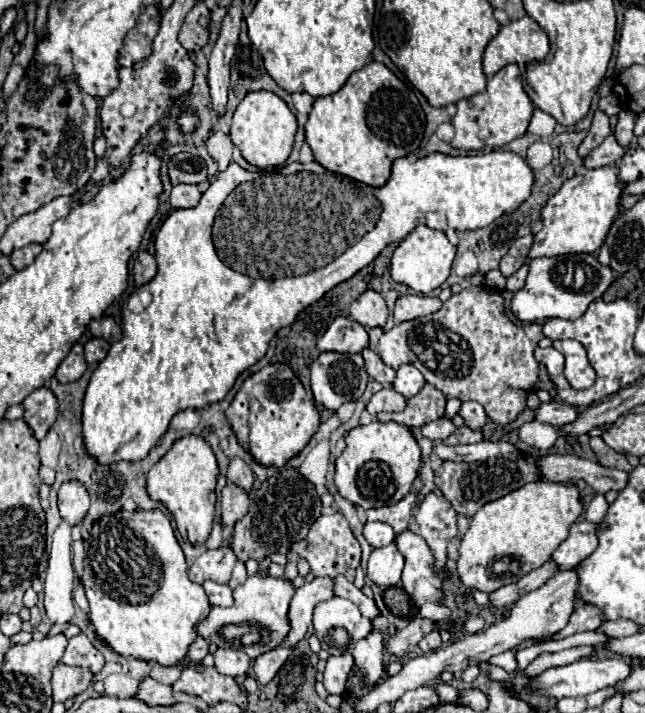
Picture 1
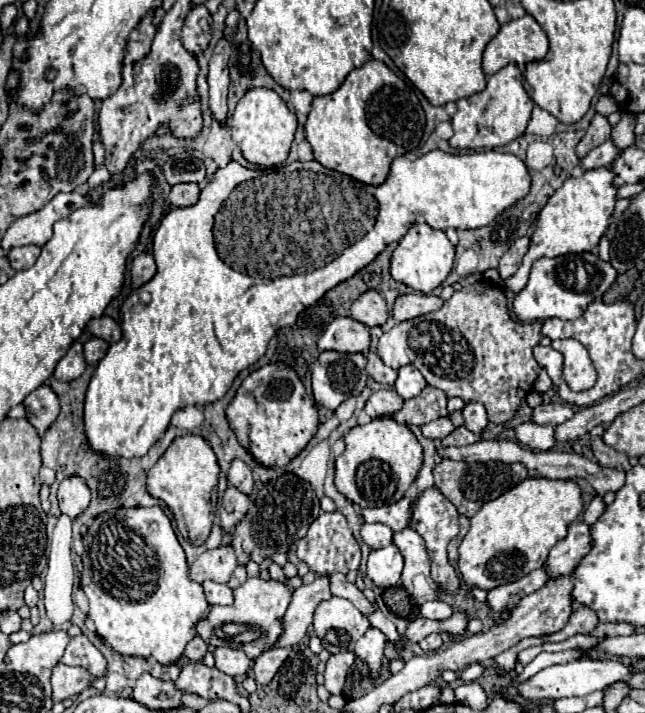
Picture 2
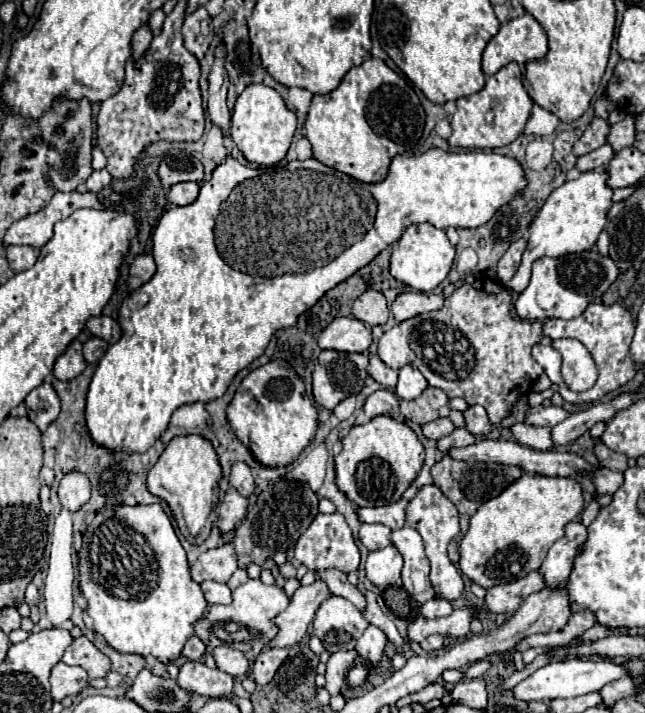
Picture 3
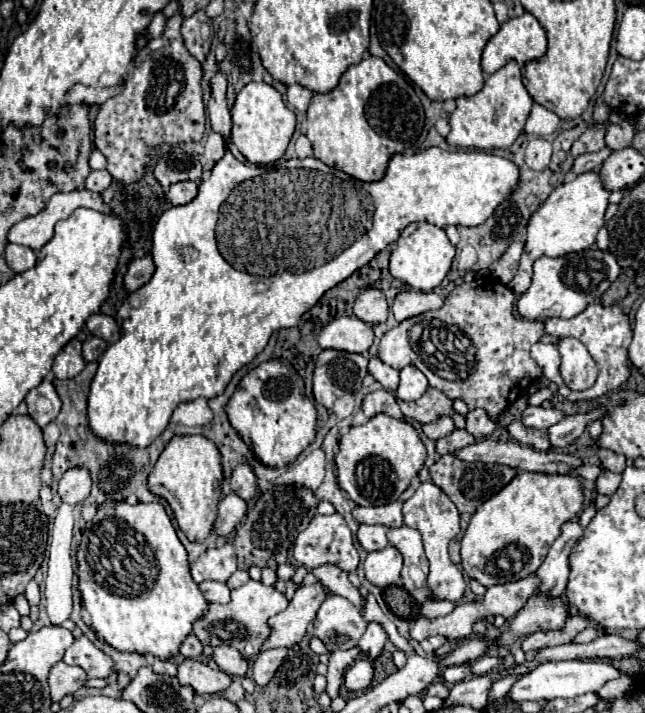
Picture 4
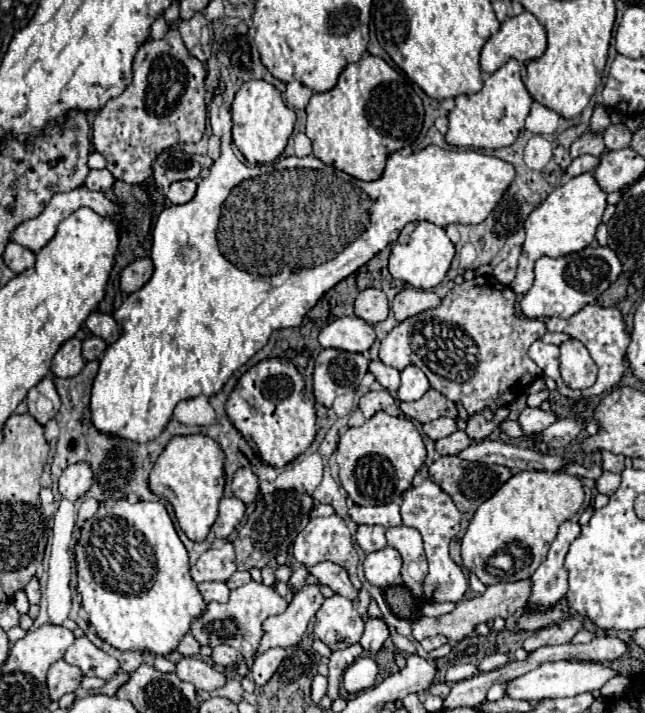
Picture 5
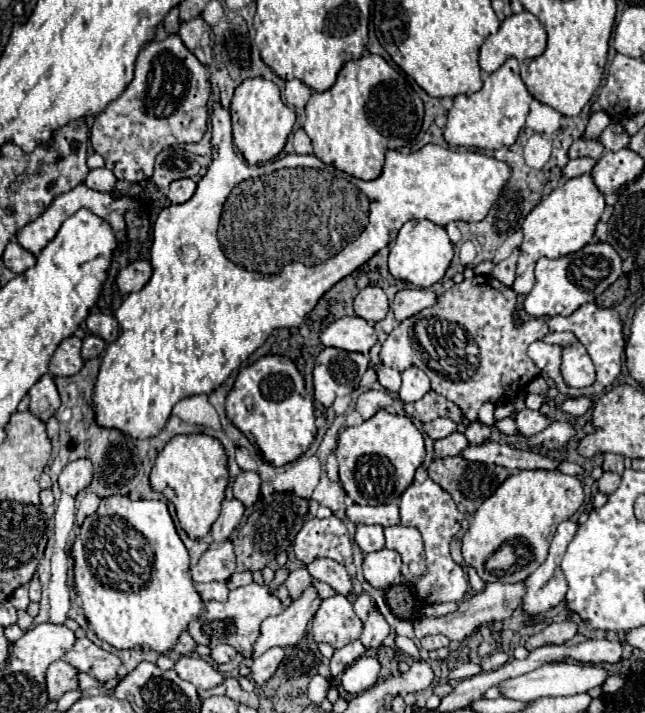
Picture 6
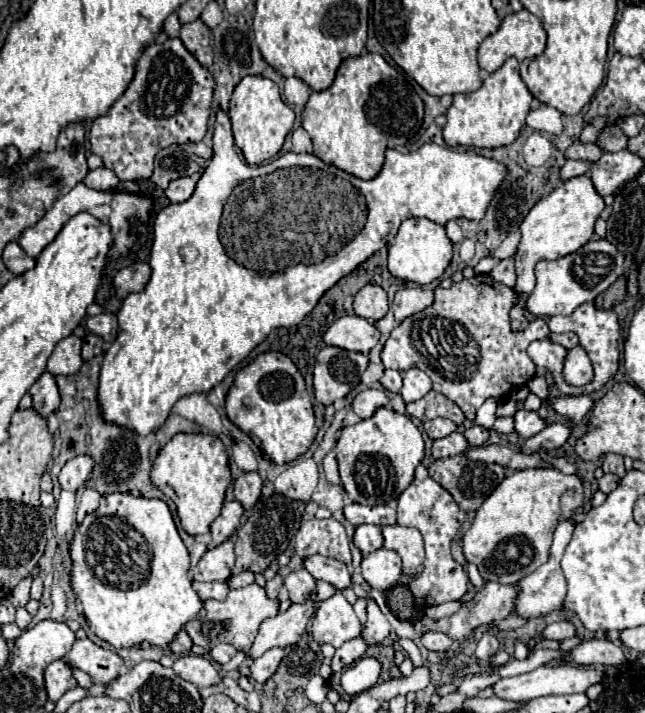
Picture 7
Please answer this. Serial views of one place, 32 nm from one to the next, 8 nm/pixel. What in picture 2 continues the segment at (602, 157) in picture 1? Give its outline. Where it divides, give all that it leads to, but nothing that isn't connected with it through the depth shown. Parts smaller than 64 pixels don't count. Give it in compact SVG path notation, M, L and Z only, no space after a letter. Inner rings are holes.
M608 138L604 144L588 152L588 156L582 158L582 168L592 170L592 168L602 168L602 166L612 166L612 162L622 154L622 150L614 144L612 138Z

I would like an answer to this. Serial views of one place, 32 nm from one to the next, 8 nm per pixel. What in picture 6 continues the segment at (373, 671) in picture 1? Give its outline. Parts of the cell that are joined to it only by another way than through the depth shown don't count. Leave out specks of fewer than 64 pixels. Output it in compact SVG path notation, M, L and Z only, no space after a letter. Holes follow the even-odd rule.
M370 610L368 620L364 622L364 632L360 636L360 642L364 644L364 648L380 648L384 638L390 634L390 626L384 620L384 616L380 612Z

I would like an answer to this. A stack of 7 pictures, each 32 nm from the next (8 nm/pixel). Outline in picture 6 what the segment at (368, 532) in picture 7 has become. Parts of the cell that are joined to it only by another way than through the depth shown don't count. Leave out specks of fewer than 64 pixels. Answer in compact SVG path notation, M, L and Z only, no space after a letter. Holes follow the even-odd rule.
M358 526L354 540L362 548L364 554L382 550L384 548L384 528L382 526Z

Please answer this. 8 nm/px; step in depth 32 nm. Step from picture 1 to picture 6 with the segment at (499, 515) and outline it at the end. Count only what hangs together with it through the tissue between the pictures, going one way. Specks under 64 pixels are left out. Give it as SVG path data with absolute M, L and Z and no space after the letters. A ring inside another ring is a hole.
M522 470L518 474L512 474L488 500L484 500L480 504L480 508L476 510L468 532L462 538L462 556L464 556L464 564L476 568L478 576L488 584L488 582L522 582L526 580L542 562L544 556L548 554L548 546L552 536L556 534L556 528L560 522L572 518L578 508L584 504L584 490L582 490L582 482L576 476L566 476L558 470ZM500 548L510 548L514 552L514 564L504 572L498 568L492 568L492 556L500 550Z

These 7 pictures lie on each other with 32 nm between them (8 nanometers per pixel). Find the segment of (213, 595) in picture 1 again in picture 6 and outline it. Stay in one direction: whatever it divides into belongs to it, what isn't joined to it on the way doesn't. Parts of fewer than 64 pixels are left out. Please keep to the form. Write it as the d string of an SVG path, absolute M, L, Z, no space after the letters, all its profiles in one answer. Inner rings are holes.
M206 582L206 584L194 584L198 594L202 596L204 602L216 600L216 602L224 602L228 600L228 586L226 582Z

